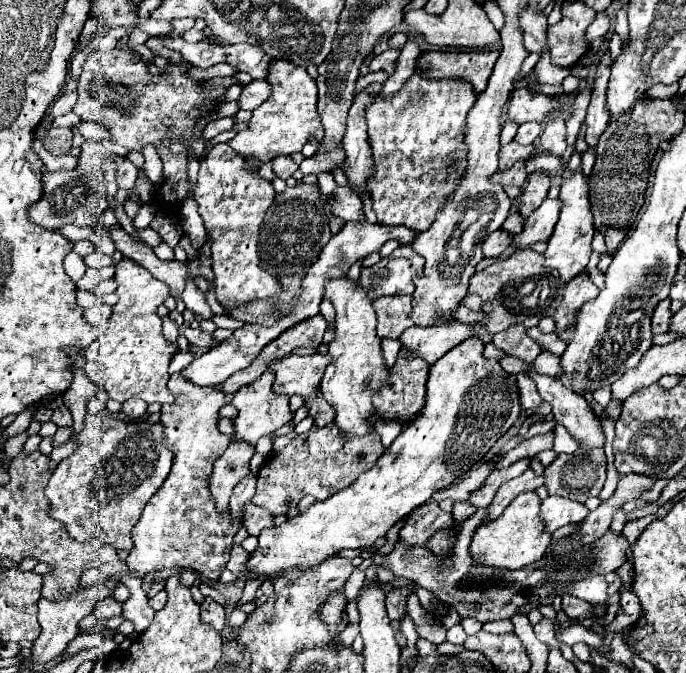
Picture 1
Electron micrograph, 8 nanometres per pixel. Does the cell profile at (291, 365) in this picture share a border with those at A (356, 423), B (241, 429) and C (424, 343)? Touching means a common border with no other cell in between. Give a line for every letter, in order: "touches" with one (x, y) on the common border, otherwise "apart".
A: touches (324, 370)
B: touches (274, 382)
C: apart

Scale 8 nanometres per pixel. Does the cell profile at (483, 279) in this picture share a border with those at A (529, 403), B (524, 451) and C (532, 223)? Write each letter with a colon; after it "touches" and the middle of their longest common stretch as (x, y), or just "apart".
A: apart
B: apart
C: touches (524, 248)

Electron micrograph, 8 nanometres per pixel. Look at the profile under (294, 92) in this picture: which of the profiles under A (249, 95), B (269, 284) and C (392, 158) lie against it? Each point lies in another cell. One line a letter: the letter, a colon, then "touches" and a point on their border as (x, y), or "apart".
A: touches (266, 98)
B: touches (234, 150)
C: apart

